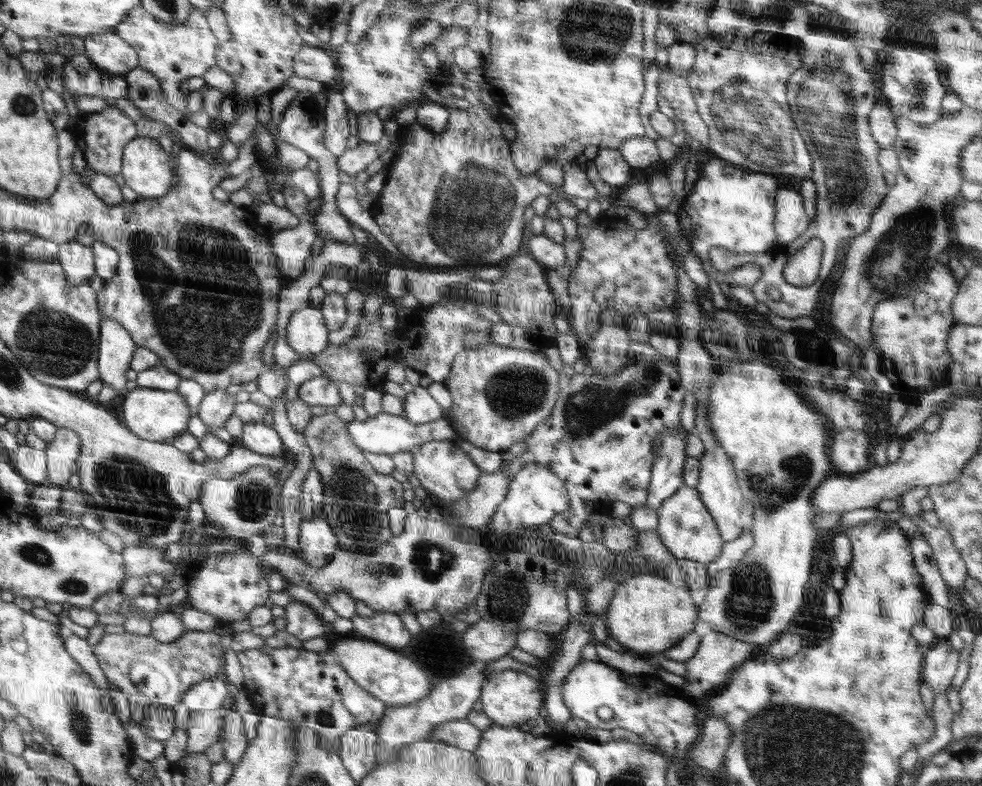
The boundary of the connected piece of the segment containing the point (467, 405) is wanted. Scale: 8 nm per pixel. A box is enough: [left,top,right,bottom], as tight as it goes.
[442,342,559,452]

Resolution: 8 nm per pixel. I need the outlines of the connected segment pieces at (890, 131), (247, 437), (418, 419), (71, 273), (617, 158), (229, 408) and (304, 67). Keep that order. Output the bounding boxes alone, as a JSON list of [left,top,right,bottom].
[[870,98,897,149],[239,421,285,456],[403,385,443,424],[58,241,96,286],[592,146,631,186],[195,389,236,430],[291,44,340,86]]

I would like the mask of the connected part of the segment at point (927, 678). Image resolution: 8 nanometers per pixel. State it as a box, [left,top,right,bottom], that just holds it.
[922,638,959,694]

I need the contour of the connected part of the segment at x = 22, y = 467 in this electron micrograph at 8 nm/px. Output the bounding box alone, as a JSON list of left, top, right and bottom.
[12,445,47,484]

